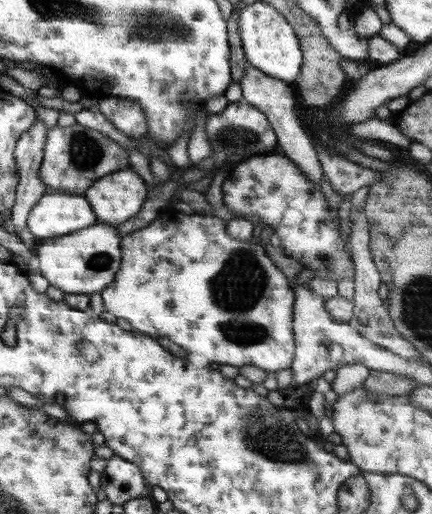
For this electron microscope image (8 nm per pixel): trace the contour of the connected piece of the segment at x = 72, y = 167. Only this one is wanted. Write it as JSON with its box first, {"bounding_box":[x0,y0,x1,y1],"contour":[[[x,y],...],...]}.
{"bounding_box":[39,123,132,194],"contour":[[[78,123],[66,128],[56,125],[49,129],[47,134],[39,177],[50,191],[65,190],[74,194],[85,194],[86,190],[102,177],[127,168],[132,167],[128,162],[126,150],[122,150],[119,144],[101,131]]]}

